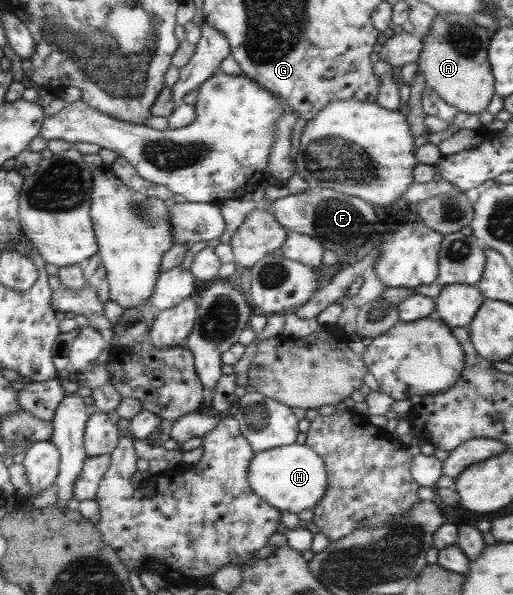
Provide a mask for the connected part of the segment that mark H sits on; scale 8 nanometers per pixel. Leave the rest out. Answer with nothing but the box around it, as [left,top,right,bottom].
[250,442,326,514]

